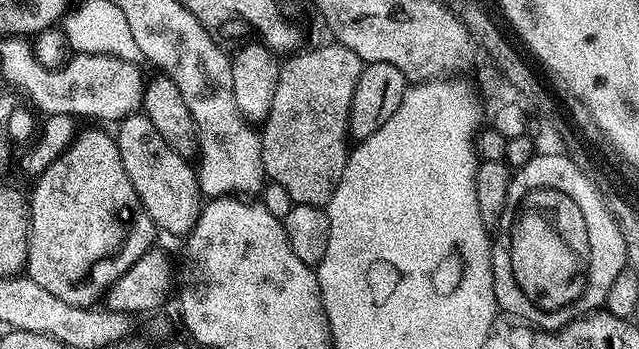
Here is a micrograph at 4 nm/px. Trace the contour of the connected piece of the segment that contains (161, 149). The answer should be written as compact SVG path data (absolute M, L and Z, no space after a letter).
M143 112L127 115L116 127L115 137L123 168L127 168L127 180L131 180L131 188L135 188L154 227L169 234L187 235L203 207L203 195L197 183L194 163L175 152L175 148L163 140L159 128L155 128L155 124L151 124Z

